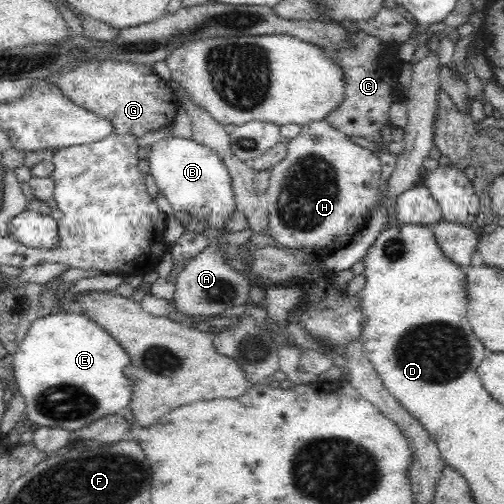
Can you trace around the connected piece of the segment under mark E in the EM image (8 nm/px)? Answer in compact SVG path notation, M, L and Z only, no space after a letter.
M76 312L50 314L36 319L26 330L20 346L13 352L13 369L19 386L19 392L25 399L25 411L28 420L38 426L58 426L75 431L99 418L116 415L128 408L132 393L133 380L124 374L131 358L124 347L108 334L86 313Z

